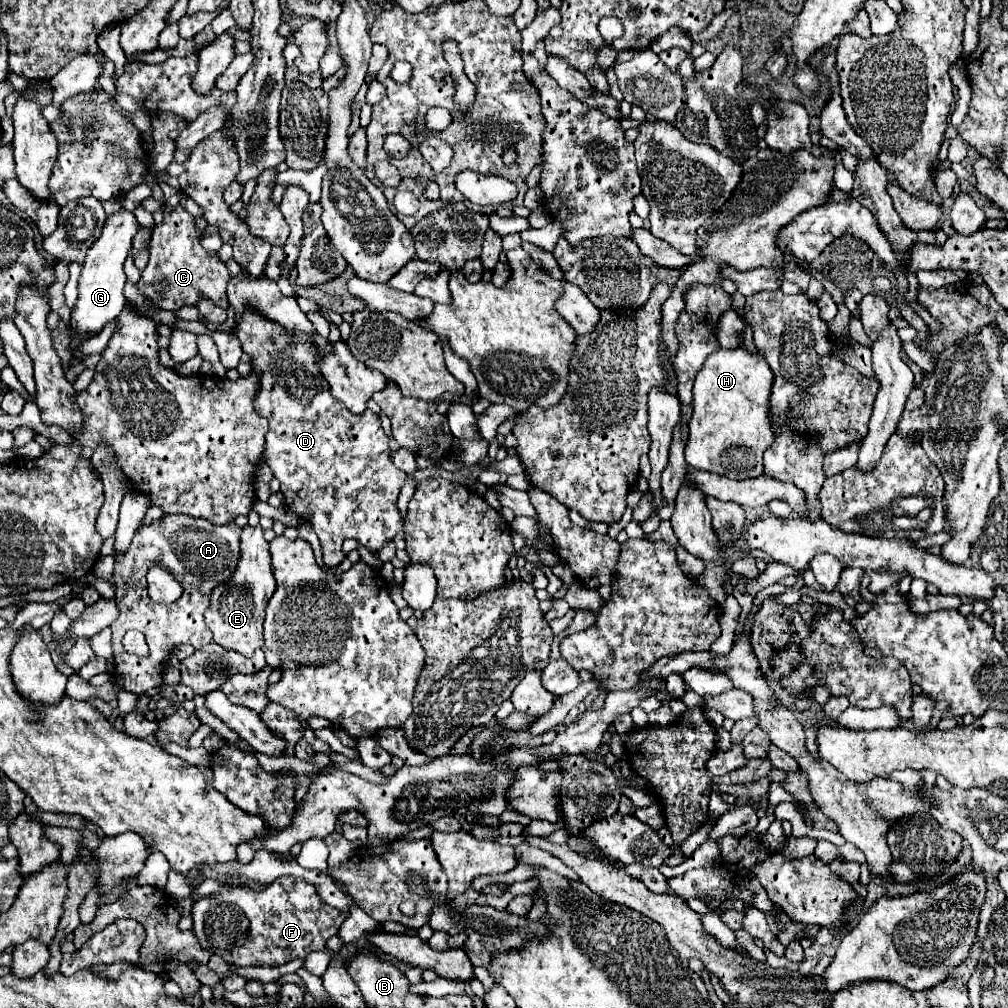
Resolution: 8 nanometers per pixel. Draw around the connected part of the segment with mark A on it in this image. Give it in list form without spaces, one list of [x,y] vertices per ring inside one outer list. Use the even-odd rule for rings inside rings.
[[[164,514],[160,520],[154,520],[152,524],[138,526],[128,550],[116,556],[116,600],[120,604],[120,616],[112,624],[112,632],[114,632],[112,642],[114,642],[114,680],[122,690],[140,696],[148,692],[150,688],[160,686],[164,664],[176,646],[190,644],[194,648],[202,648],[208,642],[212,642],[212,632],[204,622],[204,612],[208,608],[208,596],[212,588],[228,580],[232,574],[232,568],[236,568],[238,558],[240,558],[240,534],[242,534],[242,528],[236,522],[218,526],[204,518],[194,518],[186,514]],[[152,566],[174,566],[174,578],[178,578],[178,582],[184,588],[182,596],[174,604],[156,604],[148,598],[146,574]],[[128,630],[140,630],[146,636],[146,644],[150,648],[148,656],[132,656],[124,650],[122,638]]]

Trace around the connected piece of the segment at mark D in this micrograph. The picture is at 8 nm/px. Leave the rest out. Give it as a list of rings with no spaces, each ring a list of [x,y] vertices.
[[[244,312],[240,324],[236,324],[236,336],[242,342],[244,352],[250,354],[254,370],[260,372],[260,392],[254,408],[270,422],[270,430],[266,434],[266,464],[270,466],[274,478],[280,480],[286,508],[298,514],[304,522],[312,524],[320,538],[326,566],[338,566],[342,562],[346,556],[342,552],[342,542],[346,538],[358,540],[358,544],[372,552],[380,550],[382,544],[392,540],[402,528],[396,500],[402,484],[406,482],[406,474],[390,460],[388,436],[382,430],[380,416],[372,410],[352,414],[344,408],[344,404],[332,398],[328,382],[320,376],[320,368],[316,368],[312,342],[288,346],[290,338],[284,336],[284,330],[276,328],[276,324],[268,324],[268,320],[260,320],[254,312]]]

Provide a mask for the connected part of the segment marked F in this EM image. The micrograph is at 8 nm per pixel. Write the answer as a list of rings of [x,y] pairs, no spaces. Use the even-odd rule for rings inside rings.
[[[292,876],[274,880],[262,890],[230,886],[192,906],[194,934],[200,946],[236,966],[276,968],[294,958],[306,958],[310,952],[328,950],[326,940],[338,934],[346,918],[348,912],[324,904],[312,884]]]

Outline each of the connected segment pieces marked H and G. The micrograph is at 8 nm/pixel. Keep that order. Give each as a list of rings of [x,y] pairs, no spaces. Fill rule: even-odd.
[[[738,332],[738,338],[738,348],[718,348],[712,352],[694,380],[694,414],[688,424],[686,464],[696,470],[744,480],[762,474],[762,456],[774,440],[768,404],[774,374],[762,352],[746,350],[744,332]],[[736,446],[744,446],[748,452],[732,452]]]
[[[120,208],[118,212],[110,214],[106,218],[106,224],[102,228],[100,238],[88,248],[82,274],[80,274],[80,296],[72,310],[72,324],[80,332],[100,332],[106,322],[114,320],[126,306],[124,286],[126,286],[126,274],[124,274],[124,262],[132,250],[132,238],[140,230],[140,224],[132,212],[126,208]]]

